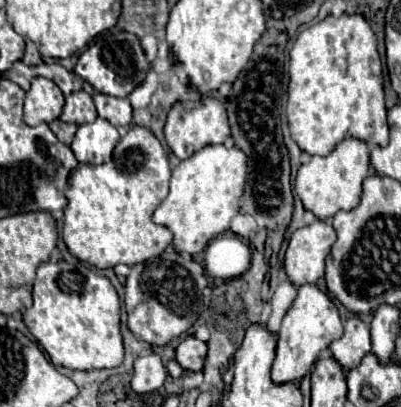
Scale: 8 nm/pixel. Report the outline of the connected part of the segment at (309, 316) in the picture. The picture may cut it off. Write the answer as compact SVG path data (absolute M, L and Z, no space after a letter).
M301 285L297 299L293 301L281 323L277 339L277 357L271 367L271 381L277 385L301 381L309 373L309 367L313 367L313 363L319 359L321 351L327 349L331 341L337 341L341 335L343 323L331 297L323 293L317 285Z

